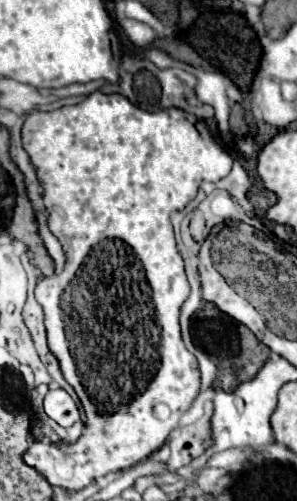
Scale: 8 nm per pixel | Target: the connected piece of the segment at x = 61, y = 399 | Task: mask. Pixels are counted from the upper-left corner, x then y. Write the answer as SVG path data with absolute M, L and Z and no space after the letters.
M62 388L50 390L46 394L46 398L44 398L44 410L62 428L70 428L80 418L80 412L78 412L76 402Z

